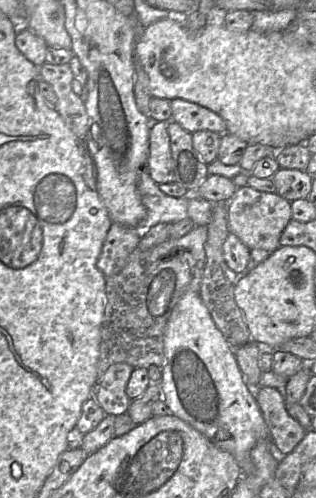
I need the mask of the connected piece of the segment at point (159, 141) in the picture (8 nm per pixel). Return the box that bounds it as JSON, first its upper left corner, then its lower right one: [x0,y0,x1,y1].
[146,122,175,184]

